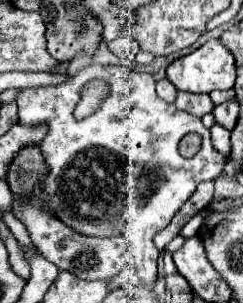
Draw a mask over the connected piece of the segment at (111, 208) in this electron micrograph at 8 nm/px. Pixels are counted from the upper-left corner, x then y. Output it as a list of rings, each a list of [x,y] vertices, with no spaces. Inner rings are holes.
[[[89,65],[81,73],[77,73],[71,79],[71,83],[19,89],[17,107],[19,107],[19,121],[23,125],[35,125],[35,123],[49,125],[49,133],[41,141],[41,151],[47,159],[49,175],[41,183],[41,189],[37,191],[43,203],[47,193],[49,203],[45,205],[51,211],[55,211],[63,223],[67,223],[71,229],[83,235],[91,235],[91,237],[125,235],[137,249],[139,279],[145,285],[153,285],[157,279],[155,257],[153,257],[153,235],[171,223],[173,215],[193,195],[193,191],[201,181],[217,179],[227,165],[225,155],[221,155],[213,147],[211,133],[203,125],[201,117],[195,117],[187,111],[179,111],[175,109],[173,103],[159,99],[159,95],[155,93],[155,79],[149,73],[133,71],[121,65]],[[93,79],[105,81],[109,85],[109,93],[103,97],[99,109],[93,115],[81,121],[75,121],[73,109],[81,99],[83,85]],[[185,133],[199,133],[203,137],[203,145],[199,153],[195,153],[193,157],[183,157],[179,153],[179,141]]]

